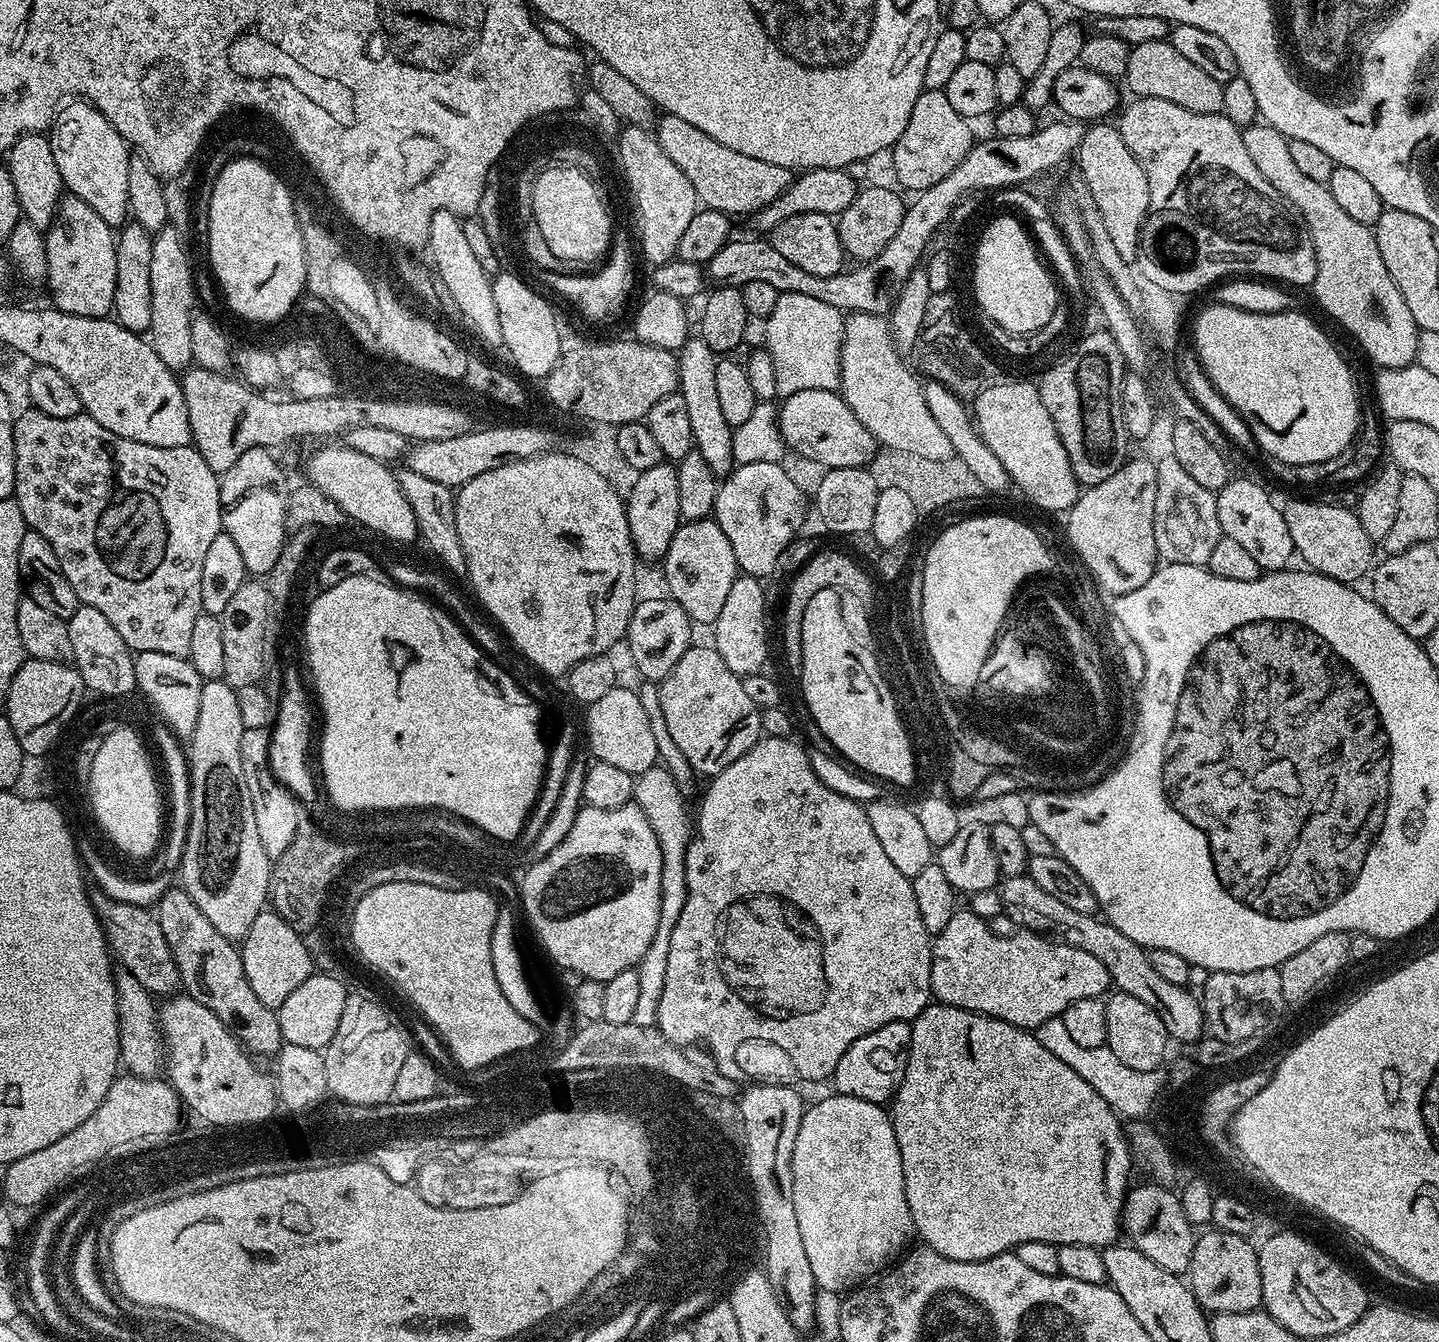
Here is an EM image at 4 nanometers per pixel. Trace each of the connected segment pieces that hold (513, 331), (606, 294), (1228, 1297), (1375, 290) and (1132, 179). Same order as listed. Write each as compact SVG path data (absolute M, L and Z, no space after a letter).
M507 270L501 271L492 280L492 289L494 290L494 306L498 306L498 322L502 326L502 344L503 347L508 347L508 352L516 363L515 371L521 377L533 376L536 382L543 381L544 377L552 373L562 355L560 328L556 325L555 310L526 281L519 280L514 273Z
M617 229L613 233L613 241L609 247L609 251L607 253L606 259L601 263L602 267L600 270L592 273L592 274L564 274L565 272L559 272L559 271L551 271L551 270L542 270L542 273L539 274L538 280L540 283L544 284L546 287L554 290L556 293L564 296L570 303L574 304L577 308L577 310L588 320L592 322L602 322L604 320L610 319L612 316L616 315L622 308L622 306L625 304L627 298L628 298L628 293L631 292L632 286L634 284L634 262L632 260L632 248L634 252L634 246L632 243L632 246L630 244L630 238L627 234L626 231Z
M1208 1230L1203 1234L1197 1235L1196 1245L1194 1246L1193 1256L1186 1273L1187 1283L1190 1285L1193 1295L1205 1313L1215 1314L1225 1312L1226 1314L1242 1314L1243 1312L1255 1312L1264 1303L1262 1298L1262 1274L1260 1273L1260 1254L1254 1247L1252 1240L1246 1236L1238 1234L1226 1234L1219 1230Z
M1257 122L1247 125L1243 134L1246 151L1262 178L1292 203L1312 235L1316 281L1310 288L1316 291L1317 302L1360 343L1361 350L1381 369L1415 365L1421 331L1378 254L1375 231L1369 225L1354 222L1354 218L1334 202L1334 194L1330 194L1327 184L1314 182L1307 174L1302 174L1290 154L1288 137L1277 128Z
M1096 122L1085 127L1078 151L1078 167L1086 178L1086 186L1090 186L1090 194L1094 194L1094 202L1098 202L1098 210L1102 210L1102 219L1106 221L1114 247L1122 258L1132 262L1140 251L1140 231L1148 216L1150 186L1138 158L1134 158L1130 146L1122 142L1119 127L1108 123L1112 122Z

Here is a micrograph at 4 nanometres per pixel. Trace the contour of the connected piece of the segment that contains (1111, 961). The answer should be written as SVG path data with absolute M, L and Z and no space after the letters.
M1026 874L1003 877L998 885L998 893L1001 901L1012 900L1012 904L1020 904L1020 908L1032 908L1032 912L1044 912L1048 920L1056 920L1056 924L1060 924L1060 928L1068 932L1068 940L1072 940L1070 946L1078 950L1086 950L1086 954L1094 954L1094 958L1098 958L1098 962L1106 966L1112 984L1119 991L1134 994L1134 998L1146 1002L1146 1006L1150 1006L1150 1010L1154 1010L1158 1018L1162 1018L1173 1041L1199 1040L1205 1035L1204 1009L1197 993L1189 990L1185 985L1166 982L1166 978L1154 974L1148 961L1147 951L1141 948L1138 942L1126 938L1122 930L1118 930L1099 915L1078 914L1078 910L1073 910L1063 902L1058 902L1058 898L1046 894L1046 890L1042 890L1042 886L1038 886L1038 882L1034 882L1034 878Z

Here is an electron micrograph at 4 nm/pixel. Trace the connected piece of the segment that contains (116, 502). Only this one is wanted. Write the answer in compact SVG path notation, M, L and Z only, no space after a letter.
M29 407L15 417L12 433L16 447L16 491L14 499L18 510L22 510L25 525L37 532L49 543L58 558L61 572L70 582L70 587L77 595L80 604L94 606L110 621L110 626L118 630L122 642L132 649L133 653L153 652L154 654L170 654L187 657L190 650L190 637L194 635L194 622L204 612L202 606L202 562L206 559L206 550L210 542L222 531L222 509L220 506L220 482L218 473L202 458L195 447L163 448L162 446L144 445L134 442L106 430L94 418L81 414L74 418L50 418L50 414L42 414L37 408Z

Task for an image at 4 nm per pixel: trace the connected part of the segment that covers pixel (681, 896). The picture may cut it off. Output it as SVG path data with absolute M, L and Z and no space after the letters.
M653 766L636 776L634 803L642 809L654 826L654 834L658 834L658 846L662 846L662 910L658 918L658 930L654 934L654 942L650 942L650 950L646 950L636 968L638 1003L634 1006L632 1023L647 1028L656 1027L658 1002L662 1002L662 986L666 986L666 961L670 955L670 936L688 897L686 850L692 840L694 820L690 812L688 816L688 804L684 800L687 800L685 793L681 792L678 782L674 782L668 768Z

